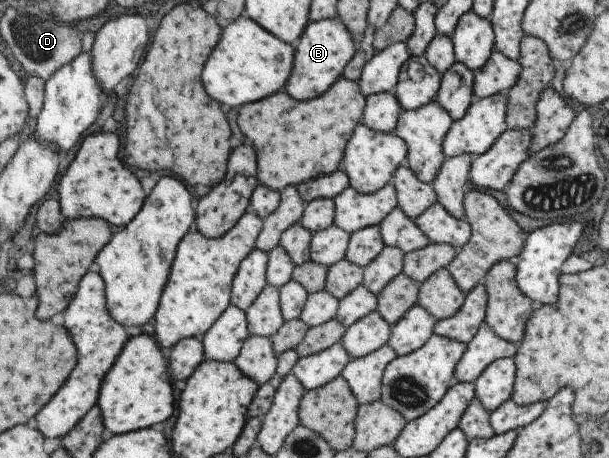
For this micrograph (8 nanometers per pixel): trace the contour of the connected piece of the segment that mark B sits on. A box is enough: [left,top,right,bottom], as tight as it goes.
[283,18,356,101]

